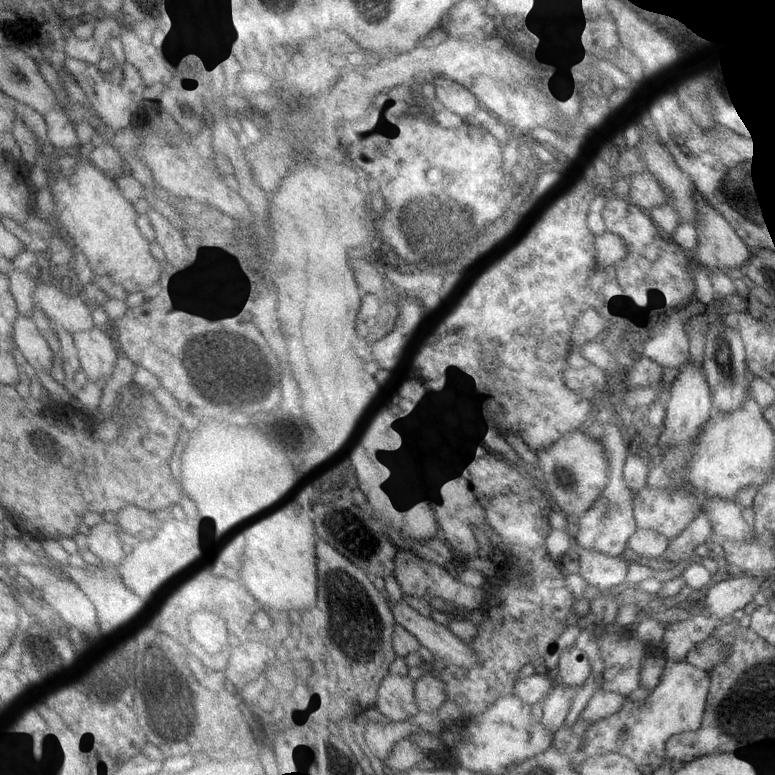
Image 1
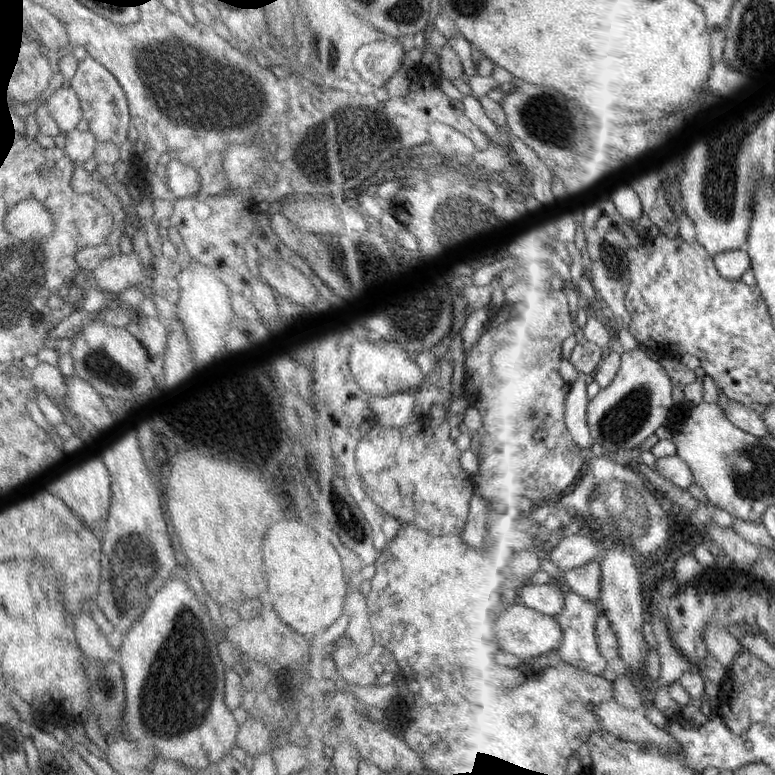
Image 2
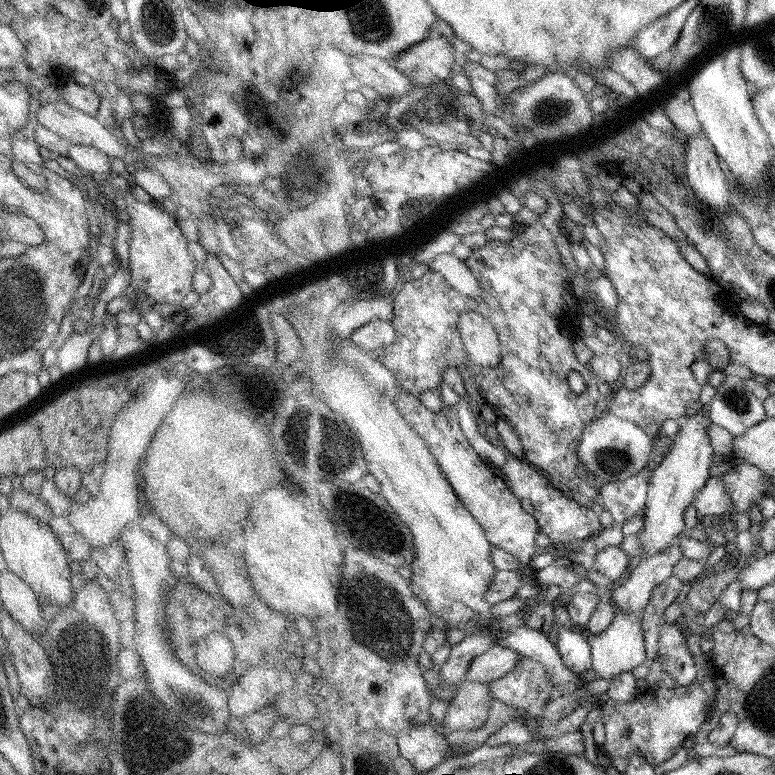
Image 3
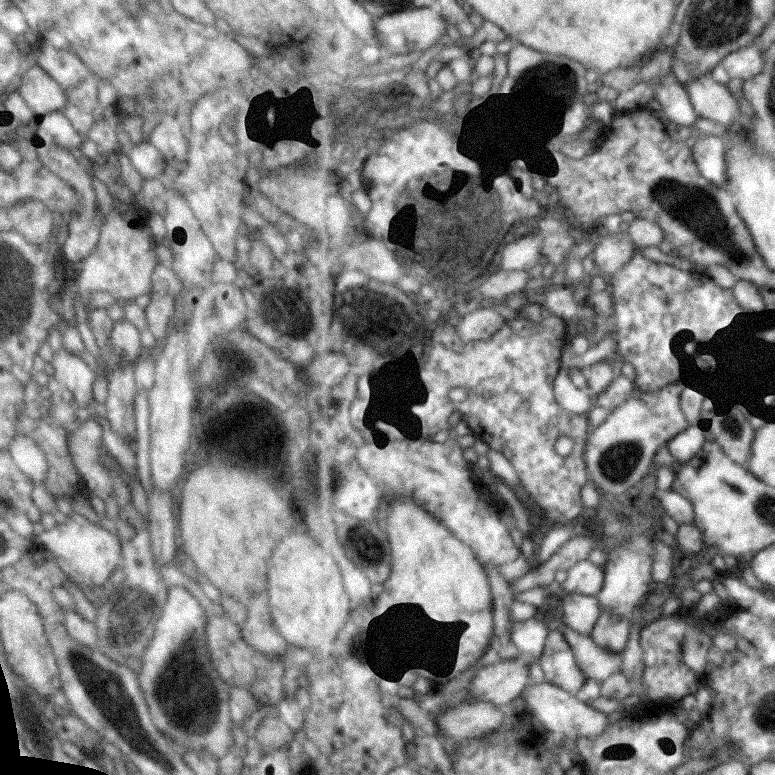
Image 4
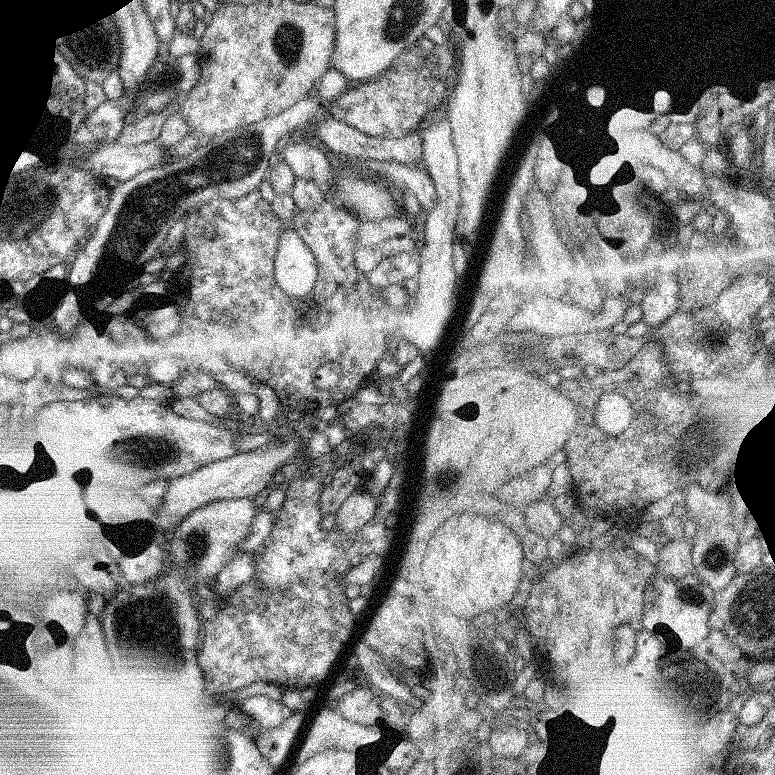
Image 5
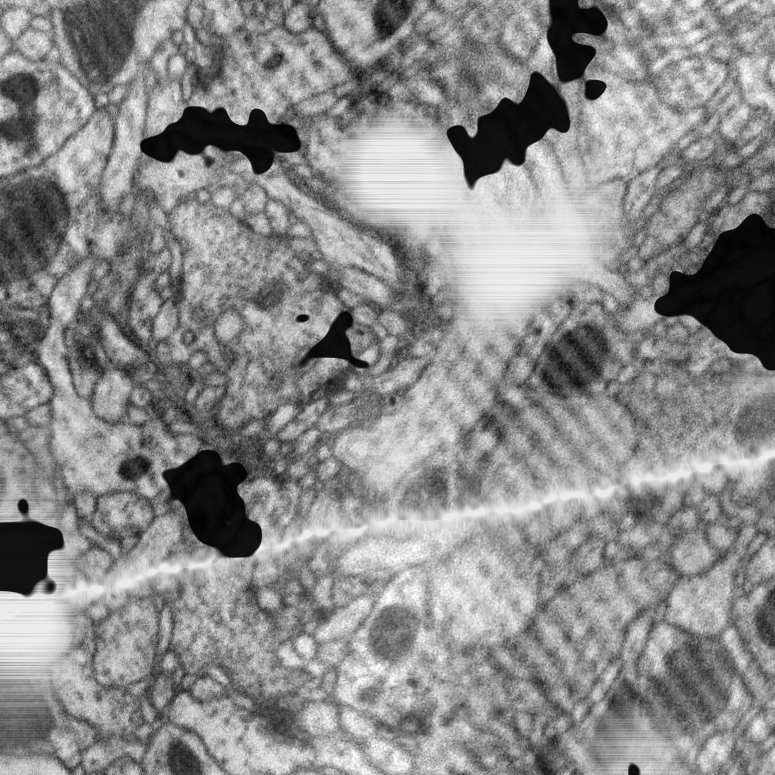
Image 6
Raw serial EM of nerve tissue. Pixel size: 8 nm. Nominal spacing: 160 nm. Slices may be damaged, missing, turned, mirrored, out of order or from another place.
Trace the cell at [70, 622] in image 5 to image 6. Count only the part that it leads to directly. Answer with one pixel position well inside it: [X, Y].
[165, 532]

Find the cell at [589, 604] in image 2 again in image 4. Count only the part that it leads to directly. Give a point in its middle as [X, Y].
[558, 663]

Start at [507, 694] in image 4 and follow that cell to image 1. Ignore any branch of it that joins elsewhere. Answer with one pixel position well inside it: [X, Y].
[430, 694]

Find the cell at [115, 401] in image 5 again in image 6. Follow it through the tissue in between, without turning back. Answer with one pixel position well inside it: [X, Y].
[97, 457]

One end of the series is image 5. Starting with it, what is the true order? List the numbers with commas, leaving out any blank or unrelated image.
5, 6, 1, 3, 4, 2

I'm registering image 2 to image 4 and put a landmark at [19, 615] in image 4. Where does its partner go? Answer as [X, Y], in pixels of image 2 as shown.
[17, 592]

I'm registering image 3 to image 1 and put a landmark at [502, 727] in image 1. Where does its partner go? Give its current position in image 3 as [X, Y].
[540, 698]

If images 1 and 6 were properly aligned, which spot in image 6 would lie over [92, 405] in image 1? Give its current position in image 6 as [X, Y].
[700, 376]

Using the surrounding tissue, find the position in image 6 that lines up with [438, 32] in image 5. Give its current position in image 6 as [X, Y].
[412, 36]

